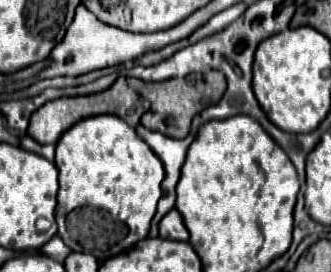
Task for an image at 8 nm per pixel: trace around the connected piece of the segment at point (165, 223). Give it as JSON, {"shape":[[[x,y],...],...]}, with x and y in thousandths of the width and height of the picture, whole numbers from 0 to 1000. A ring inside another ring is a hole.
{"shape":[[[517,768],[511,790],[498,790],[480,820],[480,871],[492,879],[535,879],[535,886],[565,886],[571,849],[553,827],[553,805],[535,768]]]}

